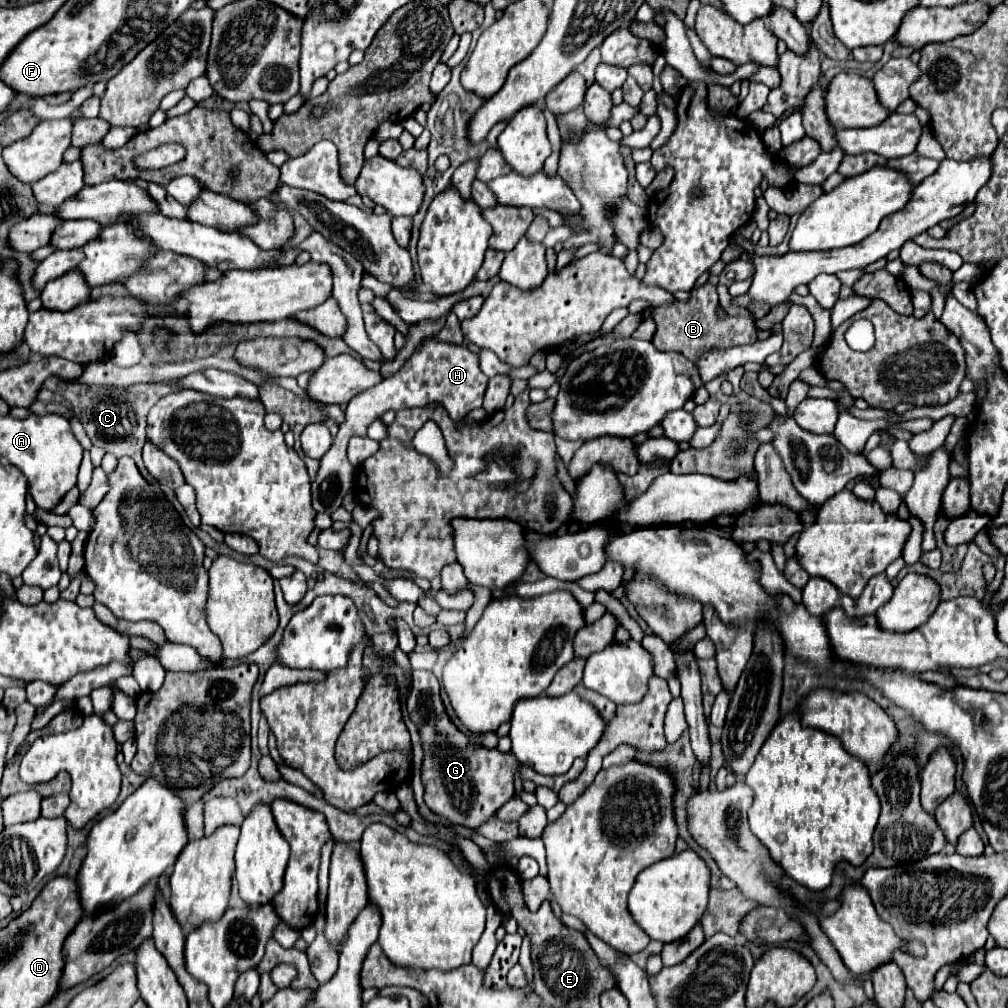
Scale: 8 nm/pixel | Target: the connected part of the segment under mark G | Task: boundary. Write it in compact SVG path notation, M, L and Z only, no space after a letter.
M414 670L412 680L414 686L406 702L406 712L420 732L424 748L424 762L422 762L422 784L426 788L424 802L434 814L440 814L454 824L476 830L514 796L516 770L520 770L522 780L534 780L536 786L546 786L554 792L558 792L566 782L576 780L578 774L584 770L584 760L578 758L566 774L542 776L518 764L518 760L512 754L502 754L498 750L486 750L486 748L468 748L468 736L458 732L444 712L440 700L440 682L436 680L436 676L430 670Z

